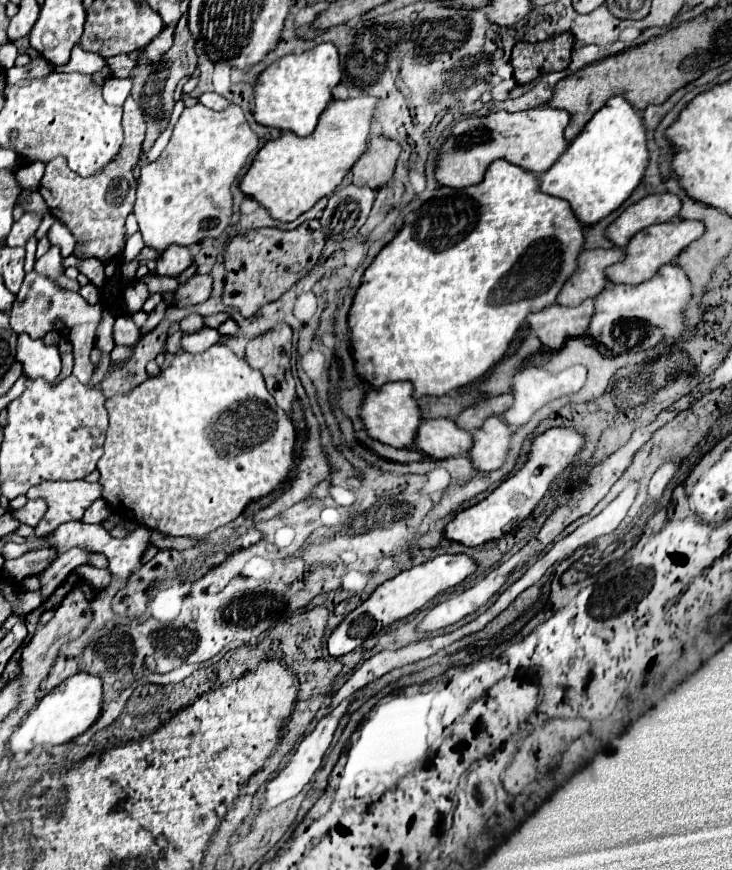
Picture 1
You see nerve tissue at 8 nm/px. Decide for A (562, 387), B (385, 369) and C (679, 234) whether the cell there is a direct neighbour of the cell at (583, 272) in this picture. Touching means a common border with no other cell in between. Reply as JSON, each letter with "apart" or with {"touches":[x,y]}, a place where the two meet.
{"A":"apart","B":{"touches":[568,277]},"C":{"touches":[613,264]}}

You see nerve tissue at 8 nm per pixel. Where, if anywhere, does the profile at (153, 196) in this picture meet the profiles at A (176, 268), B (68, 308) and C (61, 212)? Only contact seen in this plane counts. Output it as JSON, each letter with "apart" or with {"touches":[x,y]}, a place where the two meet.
{"A":{"touches":[173,244]},"B":"apart","C":{"touches":[135,197]}}

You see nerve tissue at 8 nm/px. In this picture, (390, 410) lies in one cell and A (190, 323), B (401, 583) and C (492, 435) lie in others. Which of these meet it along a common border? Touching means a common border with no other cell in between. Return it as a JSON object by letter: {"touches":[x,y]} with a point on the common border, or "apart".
{"A":"apart","B":"apart","C":"apart"}

